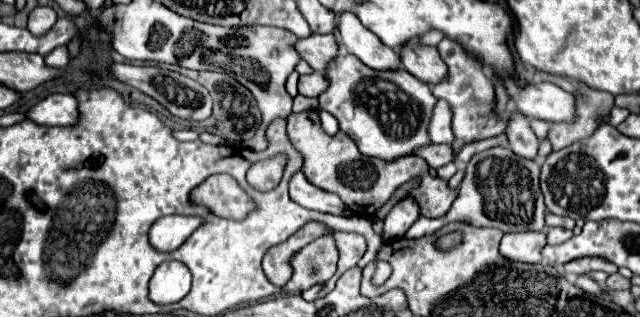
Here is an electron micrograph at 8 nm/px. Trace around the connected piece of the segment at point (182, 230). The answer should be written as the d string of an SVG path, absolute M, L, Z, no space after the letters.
M162 217L150 229L150 243L158 251L174 251L178 249L190 233L194 233L204 223L202 217Z

